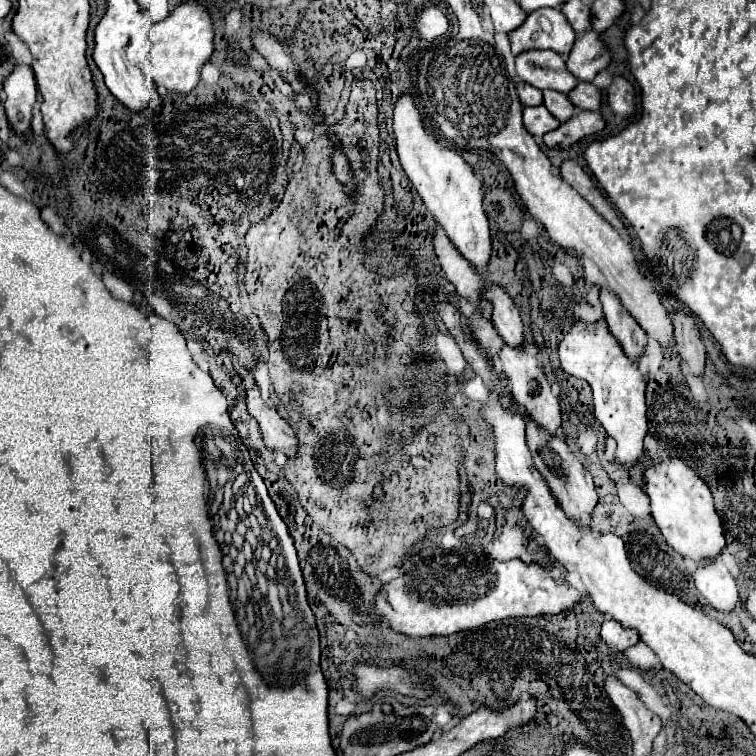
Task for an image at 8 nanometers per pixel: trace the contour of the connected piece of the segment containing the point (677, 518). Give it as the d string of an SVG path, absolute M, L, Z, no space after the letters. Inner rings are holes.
M666 459L662 465L646 471L646 493L652 503L652 517L660 527L666 543L686 559L696 563L718 559L726 547L722 521L704 479L680 459Z

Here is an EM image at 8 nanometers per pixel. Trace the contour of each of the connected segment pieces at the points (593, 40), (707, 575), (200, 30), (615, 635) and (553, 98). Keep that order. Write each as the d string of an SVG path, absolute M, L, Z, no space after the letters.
M588 31L584 37L576 39L572 51L566 57L566 67L576 75L578 81L592 81L596 73L606 67L610 55L602 45L596 31Z
M722 561L700 563L694 573L694 583L696 589L702 593L702 597L722 613L734 611L736 605L740 603L738 585Z
M192 3L178 5L164 21L156 23L150 31L152 49L148 55L148 67L154 83L174 93L186 95L188 91L192 91L198 85L202 65L210 59L214 51L212 37L212 21L202 7Z
M604 621L602 623L602 641L616 651L626 651L628 647L638 643L638 633L634 629L622 629L618 621Z
M544 91L544 107L562 123L574 115L574 105L568 101L564 93Z

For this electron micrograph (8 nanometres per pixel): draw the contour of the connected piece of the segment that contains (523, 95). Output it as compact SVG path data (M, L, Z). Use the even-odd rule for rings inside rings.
M520 81L516 87L518 87L516 91L518 91L522 105L540 105L542 103L542 91L540 89L536 89L524 81Z

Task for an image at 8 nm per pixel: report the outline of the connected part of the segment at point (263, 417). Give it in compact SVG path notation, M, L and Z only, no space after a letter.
M234 361L234 367L238 369L238 373L244 379L244 387L246 387L246 405L250 415L254 415L254 419L260 423L262 435L264 435L264 443L270 451L282 451L286 457L294 459L296 451L298 451L298 437L294 433L294 429L290 427L290 423L286 419L282 419L276 409L270 409L262 403L260 397L260 389L256 387L252 375L238 365L238 361Z

